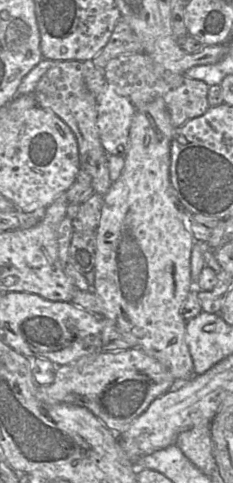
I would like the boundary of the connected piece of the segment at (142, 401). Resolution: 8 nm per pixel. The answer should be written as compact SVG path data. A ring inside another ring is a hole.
M138 348L103 351L57 366L53 383L38 386L37 398L47 404L70 403L90 410L114 433L122 433L150 404L174 389L177 381L158 360Z

